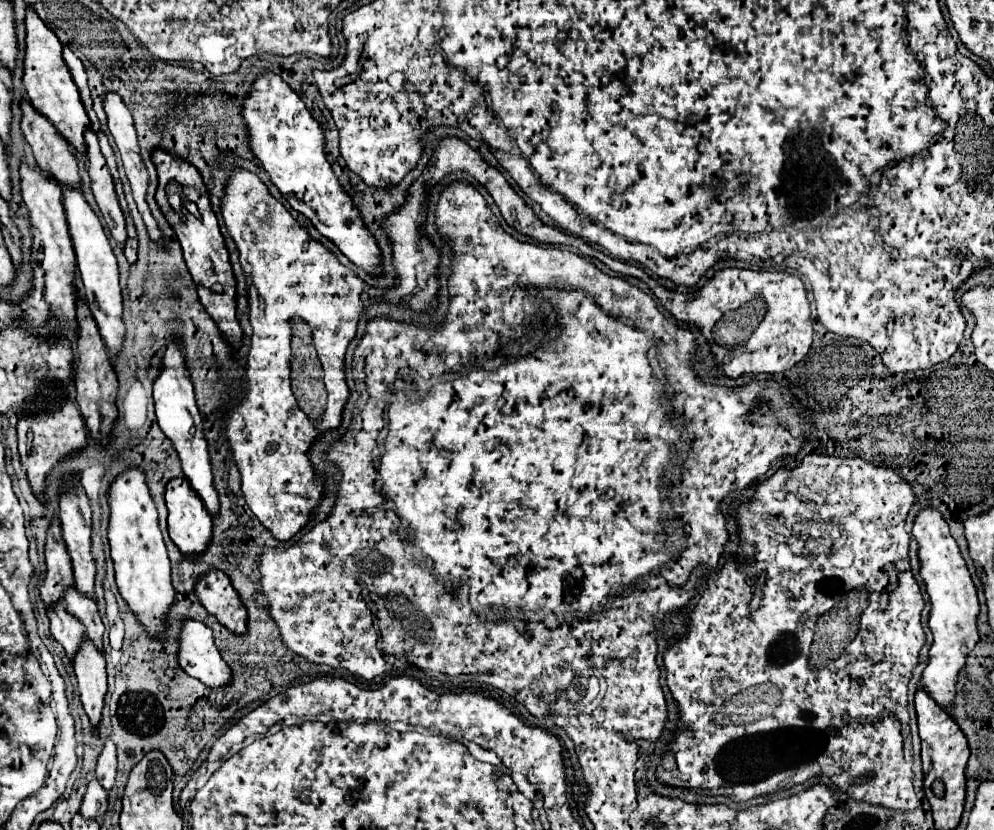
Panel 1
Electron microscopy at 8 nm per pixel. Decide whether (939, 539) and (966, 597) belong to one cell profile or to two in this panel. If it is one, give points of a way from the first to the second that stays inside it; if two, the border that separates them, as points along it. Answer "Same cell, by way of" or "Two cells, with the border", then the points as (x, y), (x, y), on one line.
Same cell, by way of (946, 568)

